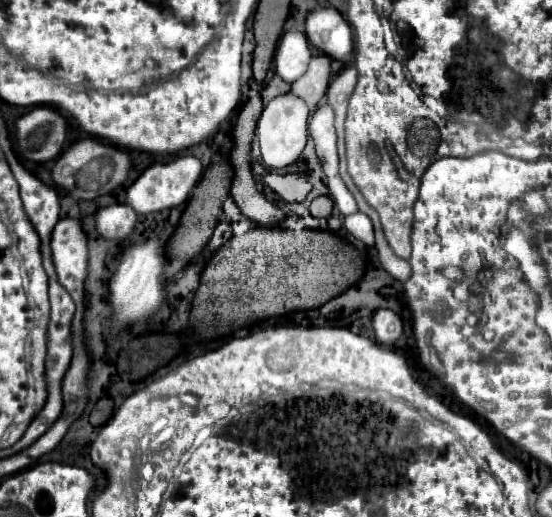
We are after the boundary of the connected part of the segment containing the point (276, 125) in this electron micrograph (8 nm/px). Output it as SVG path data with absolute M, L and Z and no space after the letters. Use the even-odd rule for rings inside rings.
M293 93L279 95L267 103L257 123L257 139L259 139L263 165L271 169L285 169L299 159L307 143L307 119L309 119L309 109L305 109L305 101L293 97Z

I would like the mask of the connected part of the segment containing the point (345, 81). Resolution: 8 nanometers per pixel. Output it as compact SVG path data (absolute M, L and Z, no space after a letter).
M347 65L329 85L327 89L327 103L335 111L335 129L337 129L337 149L339 149L339 175L343 175L343 161L345 161L345 143L343 143L343 121L345 109L349 105L349 97L357 83L357 69Z

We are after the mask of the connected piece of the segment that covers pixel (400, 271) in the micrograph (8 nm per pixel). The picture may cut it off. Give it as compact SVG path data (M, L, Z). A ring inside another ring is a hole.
M369 207L359 209L359 211L365 213L371 219L371 223L373 223L373 229L375 229L375 247L377 247L377 253L379 253L381 267L391 277L395 277L397 281L405 281L405 277L409 277L409 263L401 261L399 257L393 257L393 253L389 253L389 245L385 245L385 235L383 235L383 229L381 229L377 213L373 213L373 209L369 209Z

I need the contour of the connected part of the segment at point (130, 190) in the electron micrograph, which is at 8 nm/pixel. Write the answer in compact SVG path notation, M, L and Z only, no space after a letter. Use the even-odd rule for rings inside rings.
M193 155L177 157L177 161L171 161L171 163L153 165L131 187L127 187L125 203L143 215L153 213L153 211L161 211L161 209L169 209L169 207L177 207L187 199L189 191L195 187L195 183L201 177L201 171L203 171L203 165Z

